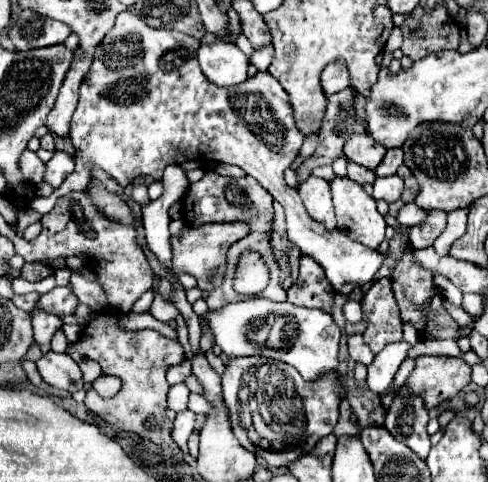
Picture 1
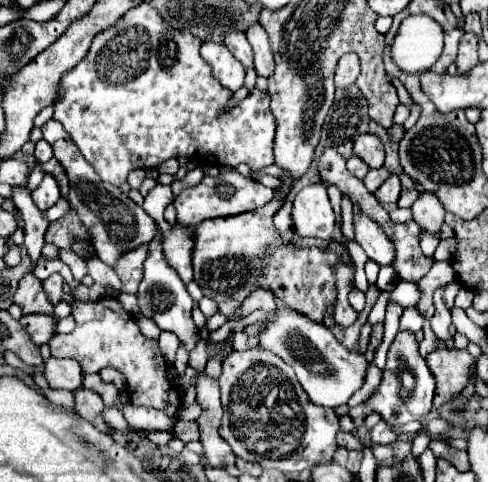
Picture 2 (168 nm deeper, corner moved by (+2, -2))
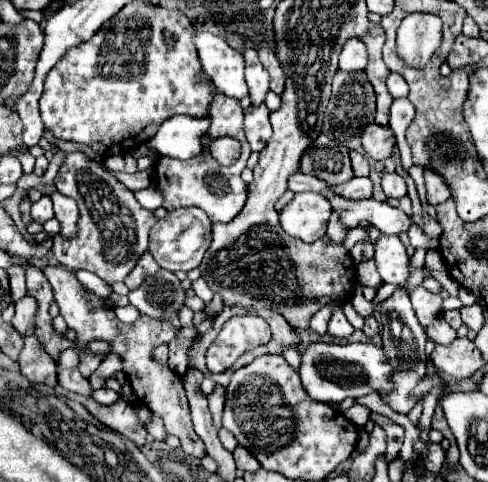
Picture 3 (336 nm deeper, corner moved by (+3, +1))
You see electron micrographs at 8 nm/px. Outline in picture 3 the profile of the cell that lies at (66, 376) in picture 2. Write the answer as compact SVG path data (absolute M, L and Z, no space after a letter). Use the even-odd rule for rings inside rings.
M60 369L58 371L58 383L66 391L72 391L72 393L78 393L78 395L84 395L84 397L92 395L92 387L90 387L88 379L82 377L78 369Z

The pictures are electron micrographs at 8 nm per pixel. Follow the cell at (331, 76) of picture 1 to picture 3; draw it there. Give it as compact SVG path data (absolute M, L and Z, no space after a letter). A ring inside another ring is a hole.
M352 37L348 39L348 43L344 43L342 53L340 53L340 69L346 71L362 71L368 63L368 53L366 53L366 45Z

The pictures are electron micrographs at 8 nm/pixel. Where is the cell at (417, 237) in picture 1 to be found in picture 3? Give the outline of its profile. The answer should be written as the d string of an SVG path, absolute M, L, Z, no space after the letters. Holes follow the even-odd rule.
M426 169L424 177L426 177L426 189L428 189L428 203L430 205L436 207L450 197L448 183L444 183L444 179L440 179L440 175L436 175L436 171Z

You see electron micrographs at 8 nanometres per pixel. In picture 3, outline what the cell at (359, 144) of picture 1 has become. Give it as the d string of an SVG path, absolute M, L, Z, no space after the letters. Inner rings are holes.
M370 123L362 135L362 145L368 157L372 159L388 159L396 145L396 137L390 127Z

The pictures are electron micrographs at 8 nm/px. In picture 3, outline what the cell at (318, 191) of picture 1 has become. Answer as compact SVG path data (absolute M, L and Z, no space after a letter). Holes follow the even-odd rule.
M296 193L294 199L280 211L280 227L304 243L314 243L326 235L330 215L332 207L324 195Z

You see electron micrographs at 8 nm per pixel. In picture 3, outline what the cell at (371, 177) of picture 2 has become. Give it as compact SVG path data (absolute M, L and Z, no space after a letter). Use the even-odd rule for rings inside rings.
M354 177L348 183L342 183L336 187L330 185L330 191L334 195L340 195L340 197L350 199L350 201L370 199L372 197L372 181L370 181L370 177Z

